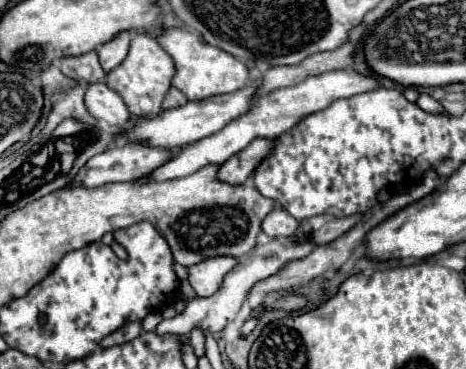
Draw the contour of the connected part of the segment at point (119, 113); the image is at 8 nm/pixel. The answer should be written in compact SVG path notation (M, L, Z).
M104 83L88 85L86 107L88 107L90 115L94 115L96 119L106 121L114 127L124 127L132 117L126 103L122 101L122 97Z

